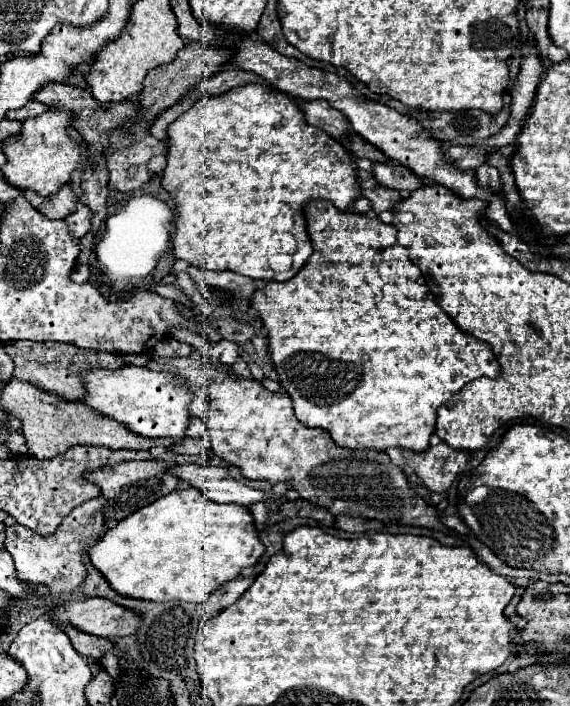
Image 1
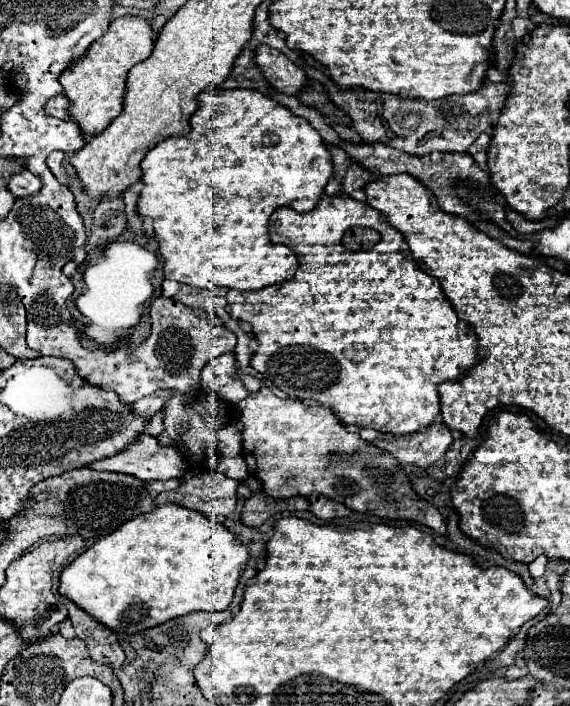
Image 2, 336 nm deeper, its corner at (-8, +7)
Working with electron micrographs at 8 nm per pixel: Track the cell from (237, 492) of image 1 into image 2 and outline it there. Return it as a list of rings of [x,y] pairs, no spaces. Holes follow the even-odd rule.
[[[141,434],[133,444],[115,456],[91,462],[89,468],[129,474],[145,482],[181,478],[187,470],[185,458],[175,448],[157,446],[157,440],[149,434]]]

